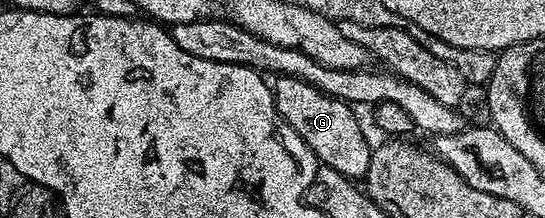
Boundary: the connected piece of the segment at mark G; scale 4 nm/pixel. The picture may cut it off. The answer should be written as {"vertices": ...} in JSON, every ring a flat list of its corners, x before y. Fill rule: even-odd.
{"vertices":[[295,77,277,78,273,82,274,102,281,115,304,139,304,143,314,152,321,164,332,167,332,171,340,171,340,175,351,179,365,178,370,162,372,141,366,138,362,125,353,108,346,102,322,93,316,87,304,83]]}

